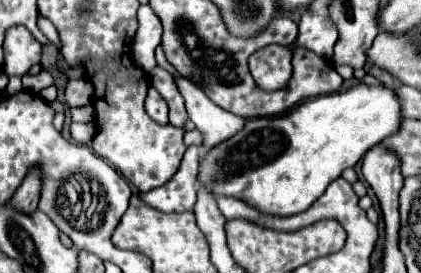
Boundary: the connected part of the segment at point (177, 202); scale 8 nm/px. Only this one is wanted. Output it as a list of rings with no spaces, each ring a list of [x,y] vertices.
[[[187,147],[179,173],[175,177],[151,193],[141,193],[149,205],[161,211],[193,211],[195,193],[197,193],[197,173],[199,173],[199,147]]]

